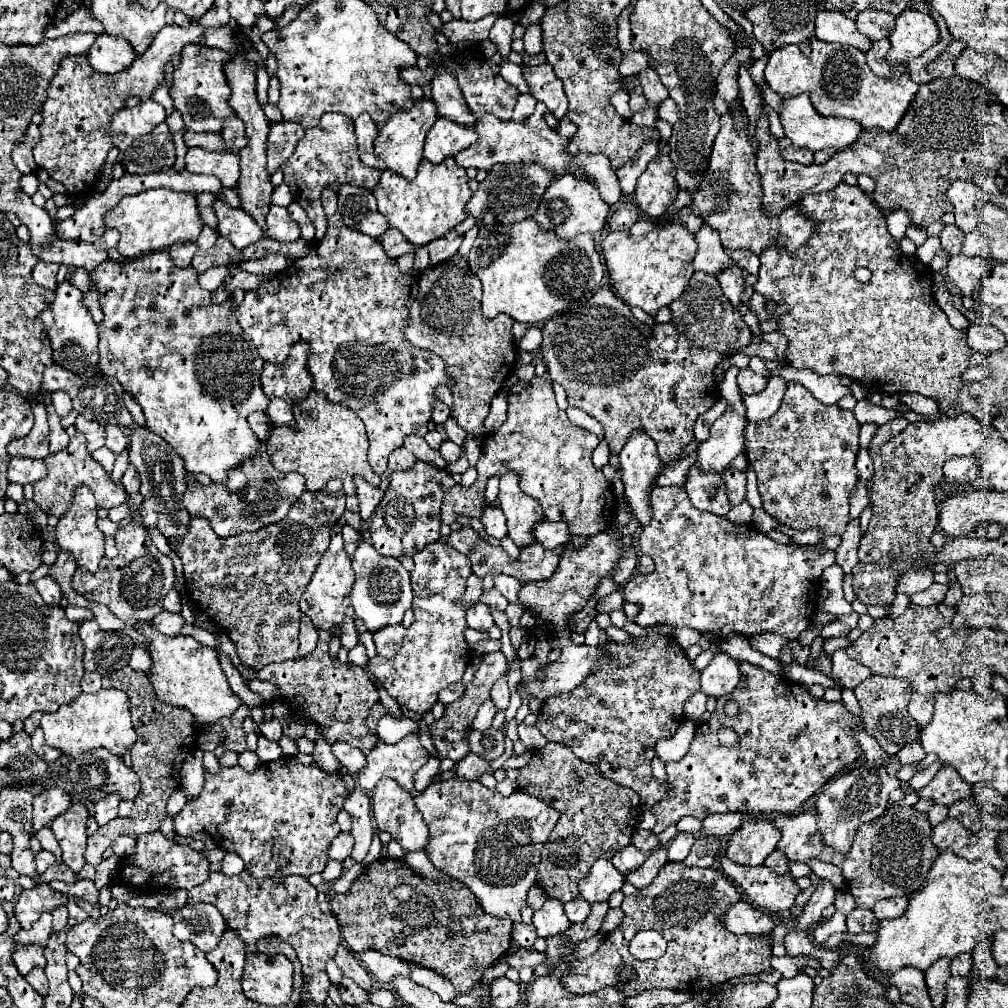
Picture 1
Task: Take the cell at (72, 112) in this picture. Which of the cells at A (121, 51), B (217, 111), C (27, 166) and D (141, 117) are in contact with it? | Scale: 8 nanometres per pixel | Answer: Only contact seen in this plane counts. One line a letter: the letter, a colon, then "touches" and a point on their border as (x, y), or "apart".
A: touches (107, 73)
B: touches (207, 46)
C: touches (34, 146)
D: touches (110, 125)

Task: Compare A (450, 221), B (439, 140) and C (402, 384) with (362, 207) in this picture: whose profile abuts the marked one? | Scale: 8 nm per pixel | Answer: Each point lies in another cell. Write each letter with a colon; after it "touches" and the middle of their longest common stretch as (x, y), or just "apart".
A: touches (378, 209)
B: apart
C: touches (351, 226)

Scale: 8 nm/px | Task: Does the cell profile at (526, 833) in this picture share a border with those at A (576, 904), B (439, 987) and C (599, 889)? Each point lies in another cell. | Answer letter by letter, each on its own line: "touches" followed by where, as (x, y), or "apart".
A: apart
B: apart
C: apart

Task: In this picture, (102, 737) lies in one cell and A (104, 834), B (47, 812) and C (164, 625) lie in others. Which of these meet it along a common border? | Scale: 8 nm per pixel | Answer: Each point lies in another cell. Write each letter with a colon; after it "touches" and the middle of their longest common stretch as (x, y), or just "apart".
A: touches (129, 711)
B: apart
C: apart

